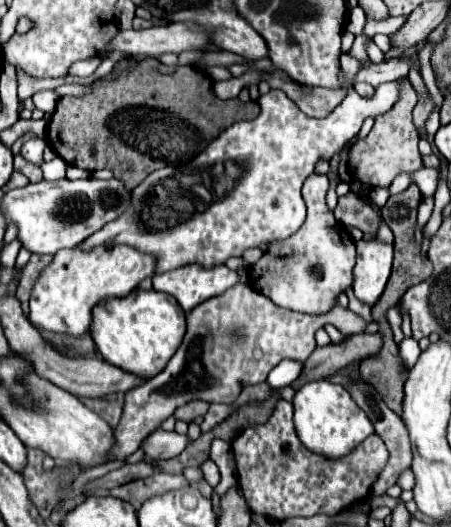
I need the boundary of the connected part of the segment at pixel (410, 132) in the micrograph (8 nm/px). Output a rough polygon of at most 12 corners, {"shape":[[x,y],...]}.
{"shape":[[416,93],[402,97],[352,145],[350,177],[388,187],[422,167],[412,123]]}

